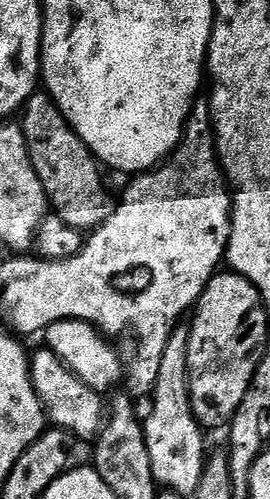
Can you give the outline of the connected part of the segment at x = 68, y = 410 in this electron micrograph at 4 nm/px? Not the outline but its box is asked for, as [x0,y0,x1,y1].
[29,348,105,439]

